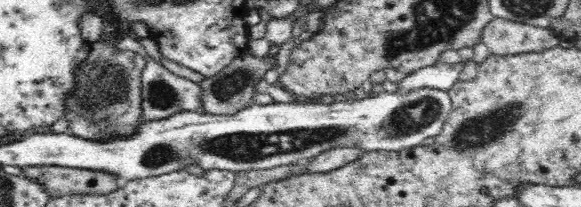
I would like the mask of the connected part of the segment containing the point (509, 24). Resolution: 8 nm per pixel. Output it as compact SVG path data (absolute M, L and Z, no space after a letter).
M494 17L483 27L481 36L481 42L487 46L489 54L497 56L549 50L559 45L560 40L561 37L551 28L531 26L499 17Z

